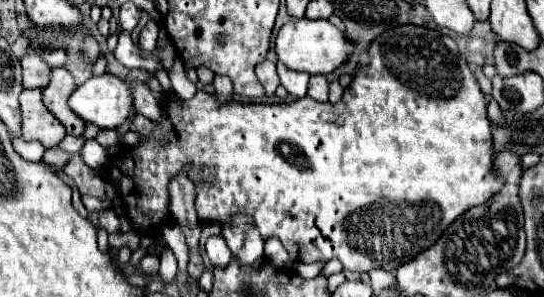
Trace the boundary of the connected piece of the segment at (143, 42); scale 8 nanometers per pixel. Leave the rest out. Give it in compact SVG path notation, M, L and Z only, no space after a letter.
M149 20L139 32L139 48L145 52L153 52L155 44L157 44L157 32L159 32L157 24L153 20Z

